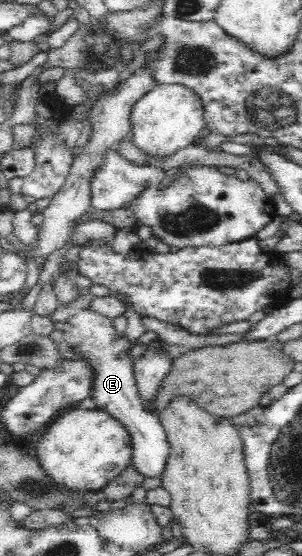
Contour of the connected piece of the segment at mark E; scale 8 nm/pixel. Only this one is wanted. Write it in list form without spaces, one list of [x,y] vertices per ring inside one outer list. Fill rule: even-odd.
[[[65,253],[63,254],[63,257],[61,257],[61,261],[59,261],[59,267],[57,267],[57,270],[53,272],[50,283],[52,291],[55,293],[55,296],[57,297],[57,306],[58,307],[67,307],[67,311],[69,311],[69,315],[67,315],[67,319],[65,319],[65,329],[63,329],[63,339],[65,343],[69,343],[71,345],[71,351],[73,353],[77,353],[77,357],[79,357],[79,360],[81,362],[84,362],[87,364],[87,367],[90,369],[90,372],[92,373],[91,376],[91,387],[89,392],[89,397],[95,401],[96,409],[102,410],[103,412],[107,413],[109,415],[109,418],[115,419],[117,423],[119,423],[130,435],[130,444],[132,447],[132,462],[133,466],[143,474],[143,477],[155,477],[160,479],[160,475],[163,473],[163,468],[165,467],[165,462],[170,450],[169,442],[167,441],[166,432],[164,431],[164,428],[162,427],[160,417],[157,414],[153,414],[152,412],[148,411],[145,407],[145,404],[141,402],[141,396],[139,396],[139,390],[138,390],[138,383],[137,380],[135,380],[135,374],[133,371],[134,367],[134,359],[132,359],[132,350],[134,349],[134,344],[125,336],[119,335],[117,333],[117,329],[113,327],[114,321],[112,321],[110,318],[107,318],[106,316],[100,315],[98,312],[92,311],[89,309],[83,309],[81,305],[79,305],[79,297],[81,297],[82,291],[80,291],[80,288],[78,287],[78,284],[75,283],[75,273],[71,275],[71,271],[73,271],[73,265],[75,263],[71,263],[71,259],[67,259],[65,257]]]

